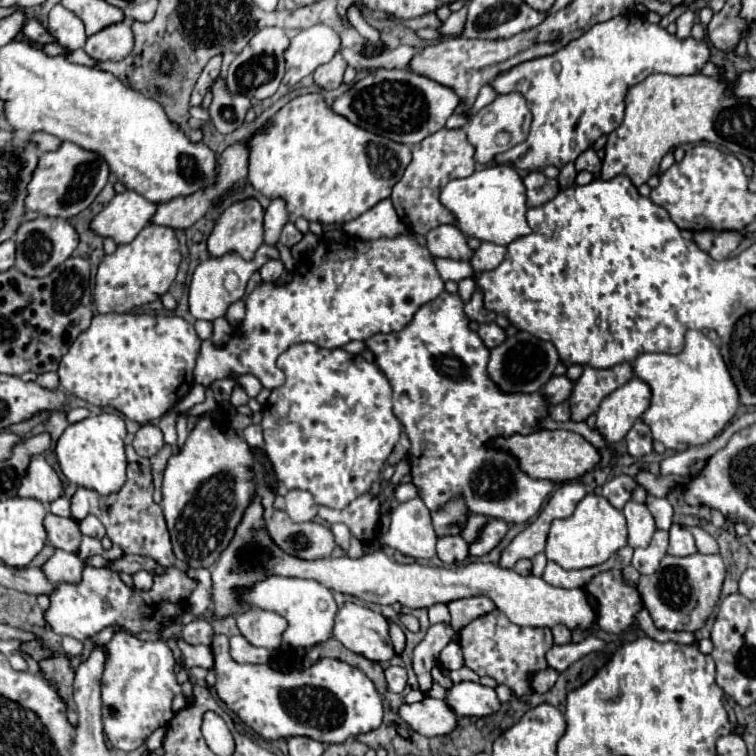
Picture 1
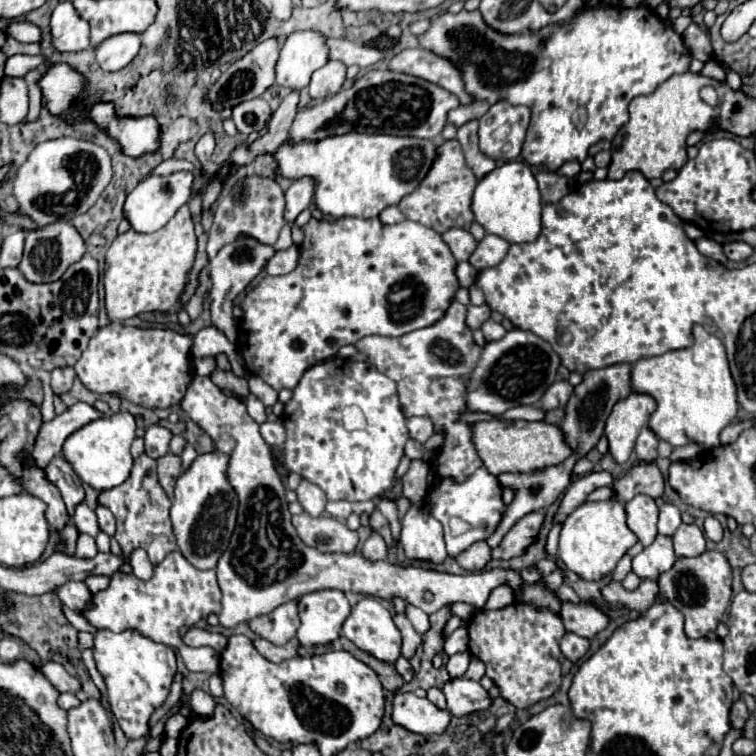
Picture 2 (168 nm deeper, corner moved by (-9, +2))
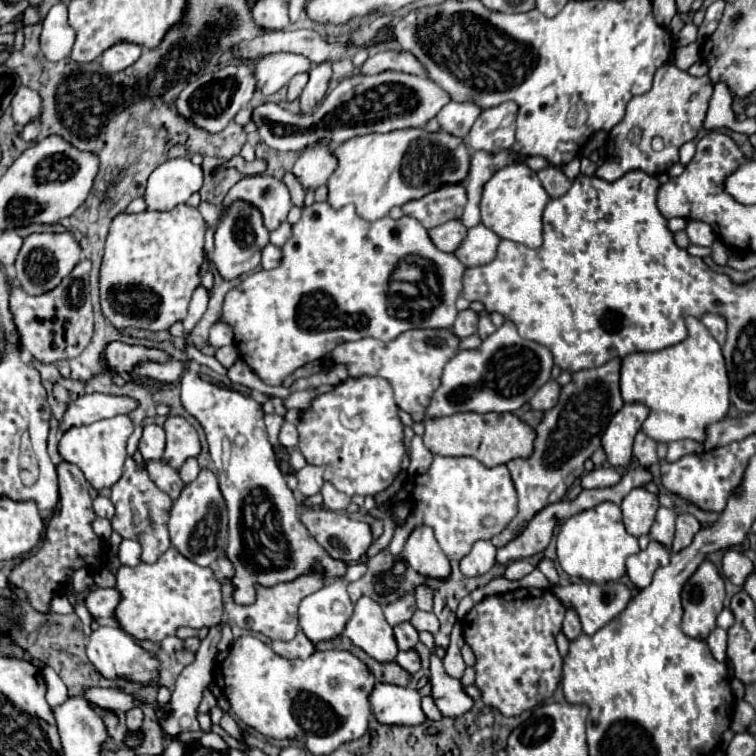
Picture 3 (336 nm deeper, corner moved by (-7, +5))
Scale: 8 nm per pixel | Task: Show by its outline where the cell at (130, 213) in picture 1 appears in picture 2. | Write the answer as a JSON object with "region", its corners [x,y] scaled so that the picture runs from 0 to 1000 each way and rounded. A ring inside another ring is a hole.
{"region":[[[229,228],[224,233],[197,233],[189,241],[184,241],[184,246],[173,257],[168,257],[163,286],[171,291],[179,307],[189,307],[189,310],[205,307],[216,302],[242,270],[247,270],[247,265],[253,262],[253,241],[255,241],[253,228]],[[216,246],[224,246],[226,254],[216,254]]]}

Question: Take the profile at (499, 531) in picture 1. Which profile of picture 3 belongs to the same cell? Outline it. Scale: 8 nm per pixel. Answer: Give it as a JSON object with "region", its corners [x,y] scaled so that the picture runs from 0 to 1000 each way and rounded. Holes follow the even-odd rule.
{"region":[[[843,618],[843,620],[832,620],[832,626],[824,628],[821,639],[819,639],[819,642],[811,642],[808,647],[782,647],[782,649],[771,647],[758,663],[755,663],[755,660],[745,660],[745,663],[739,663],[739,665],[724,668],[721,673],[716,673],[716,676],[700,689],[697,700],[694,700],[687,710],[681,710],[679,716],[673,716],[668,724],[657,726],[657,745],[671,747],[671,745],[676,745],[676,742],[697,739],[697,737],[702,737],[702,734],[718,731],[721,724],[726,721],[729,710],[731,710],[731,700],[734,700],[737,692],[745,692],[747,687],[753,687],[753,684],[758,684],[761,679],[769,679],[769,676],[774,676],[774,673],[784,673],[784,671],[790,671],[790,668],[798,665],[798,663],[808,663],[808,665],[819,668],[819,665],[824,663],[824,657],[827,657],[835,647],[840,647],[840,644],[851,644],[851,642],[858,639],[858,636],[861,636],[861,626],[858,626],[853,618]]]}

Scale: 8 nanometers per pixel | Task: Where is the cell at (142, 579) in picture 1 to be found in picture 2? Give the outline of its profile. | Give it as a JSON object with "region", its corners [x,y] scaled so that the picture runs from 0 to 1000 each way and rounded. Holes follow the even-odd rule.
{"region":[[[187,725],[171,735],[171,746],[173,746],[176,759],[181,765],[187,765],[187,767],[200,767],[202,765],[202,746],[197,743],[194,733]]]}

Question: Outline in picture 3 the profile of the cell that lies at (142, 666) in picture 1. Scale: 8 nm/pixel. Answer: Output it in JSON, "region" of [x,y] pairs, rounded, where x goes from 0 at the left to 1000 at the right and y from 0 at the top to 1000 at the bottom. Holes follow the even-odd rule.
{"region":[[[128,829],[126,835],[120,835],[120,840],[115,845],[115,869],[131,885],[131,890],[144,898],[168,896],[168,898],[187,901],[187,903],[208,901],[208,882],[210,882],[208,872],[200,864],[194,864],[192,858],[187,858],[181,851],[176,851],[176,845],[160,832]]]}

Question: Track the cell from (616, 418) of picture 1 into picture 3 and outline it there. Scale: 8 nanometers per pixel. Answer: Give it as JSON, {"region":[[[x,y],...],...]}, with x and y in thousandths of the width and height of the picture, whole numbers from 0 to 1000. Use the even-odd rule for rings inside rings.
{"region":[[[829,533],[819,546],[813,546],[803,570],[798,573],[798,594],[803,599],[806,615],[811,618],[832,615],[837,578],[848,567],[856,549],[858,541],[851,533]]]}

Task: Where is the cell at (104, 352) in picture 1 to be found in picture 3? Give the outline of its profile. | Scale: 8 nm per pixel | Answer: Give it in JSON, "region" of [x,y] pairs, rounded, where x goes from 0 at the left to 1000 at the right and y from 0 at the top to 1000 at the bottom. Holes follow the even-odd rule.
{"region":[[[144,454],[139,467],[136,467],[142,483],[149,491],[168,491],[173,493],[176,483],[181,478],[208,478],[208,480],[218,480],[224,478],[224,470],[218,464],[210,462],[194,462],[194,459],[179,459],[179,456],[165,456],[165,454]]]}

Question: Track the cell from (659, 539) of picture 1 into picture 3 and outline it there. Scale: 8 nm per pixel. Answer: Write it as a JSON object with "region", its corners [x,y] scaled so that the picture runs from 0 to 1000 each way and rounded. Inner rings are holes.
{"region":[[[861,716],[853,729],[829,737],[829,761],[837,774],[845,779],[856,776],[864,769],[864,758],[885,745],[885,734],[885,726],[877,726],[877,721]]]}

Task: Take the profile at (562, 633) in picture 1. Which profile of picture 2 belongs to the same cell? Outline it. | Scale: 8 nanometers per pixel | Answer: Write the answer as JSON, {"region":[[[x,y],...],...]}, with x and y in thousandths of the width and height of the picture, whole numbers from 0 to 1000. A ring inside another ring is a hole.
{"region":[[[745,796],[739,815],[750,836],[758,836],[774,844],[784,844],[790,836],[795,836],[806,825],[806,817],[792,804],[779,802],[774,796],[766,796],[766,799]]]}

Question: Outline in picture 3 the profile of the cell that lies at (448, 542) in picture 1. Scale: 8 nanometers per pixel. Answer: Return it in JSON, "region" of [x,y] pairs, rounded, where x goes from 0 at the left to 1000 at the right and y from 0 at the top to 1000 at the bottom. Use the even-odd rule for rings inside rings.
{"region":[[[631,716],[620,734],[610,739],[610,758],[615,763],[631,763],[644,758],[655,747],[655,724],[649,716]]]}

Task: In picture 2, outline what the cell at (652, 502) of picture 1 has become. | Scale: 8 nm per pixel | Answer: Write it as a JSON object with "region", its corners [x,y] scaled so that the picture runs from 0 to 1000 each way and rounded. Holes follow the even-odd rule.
{"region":[[[880,664],[874,672],[872,672],[872,706],[880,706],[880,709],[890,709],[893,701],[898,698],[901,693],[901,675],[890,667],[890,664]]]}

